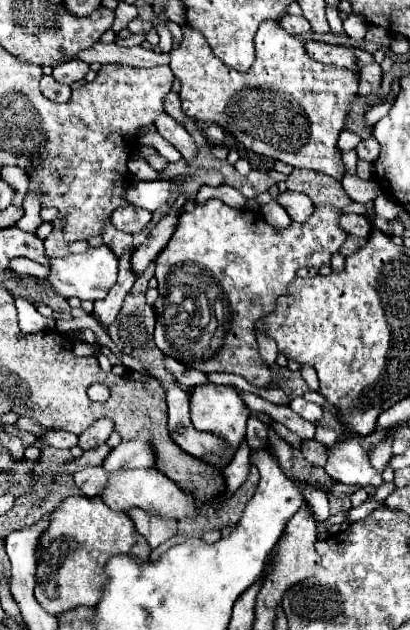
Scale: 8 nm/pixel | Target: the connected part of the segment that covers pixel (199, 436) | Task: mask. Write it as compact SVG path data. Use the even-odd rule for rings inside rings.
M162 383L162 387L166 389L166 399L168 399L170 437L188 455L202 459L208 453L212 437L210 437L210 433L202 433L202 431L194 429L194 425L190 421L190 413L188 413L188 393L182 391L180 387L166 385L166 383Z

